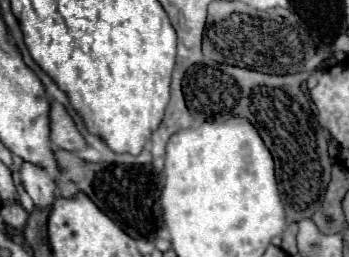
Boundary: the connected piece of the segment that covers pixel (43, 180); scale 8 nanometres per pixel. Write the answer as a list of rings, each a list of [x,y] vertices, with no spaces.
[[[24,162],[24,164],[22,164],[20,174],[22,174],[24,186],[26,186],[28,194],[32,196],[34,204],[36,204],[38,208],[52,210],[52,202],[54,202],[54,188],[56,188],[54,178],[52,178],[46,170],[42,170],[42,168],[34,166],[34,164],[28,164],[28,162]]]

